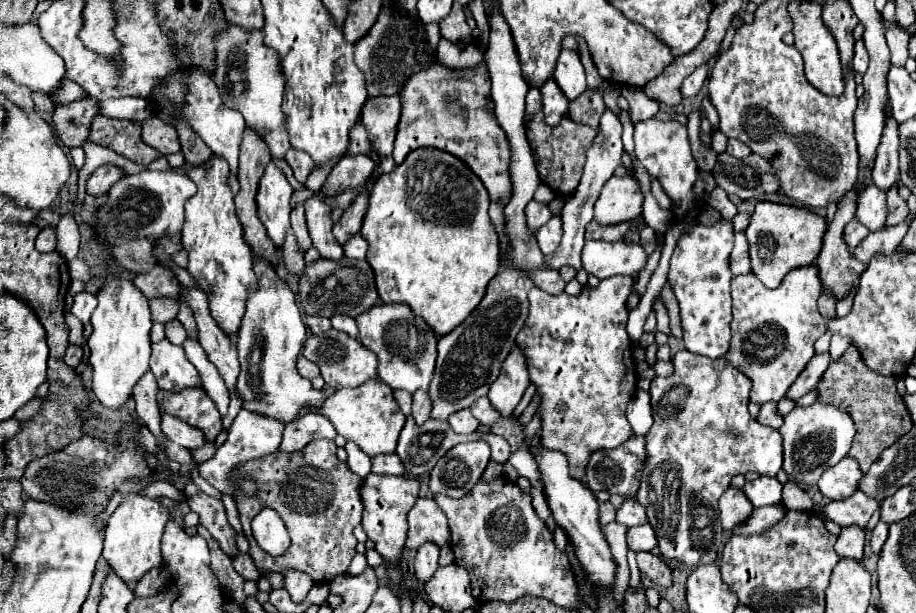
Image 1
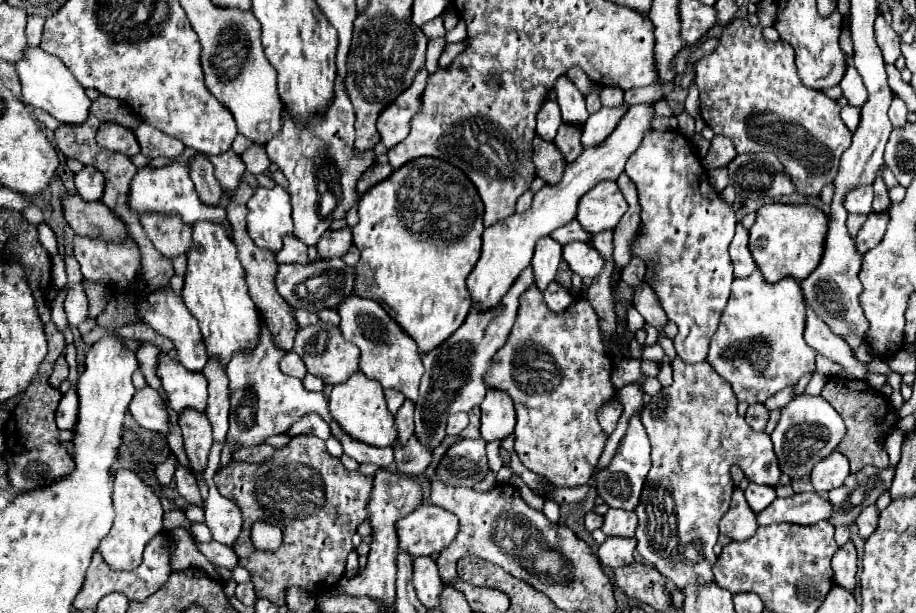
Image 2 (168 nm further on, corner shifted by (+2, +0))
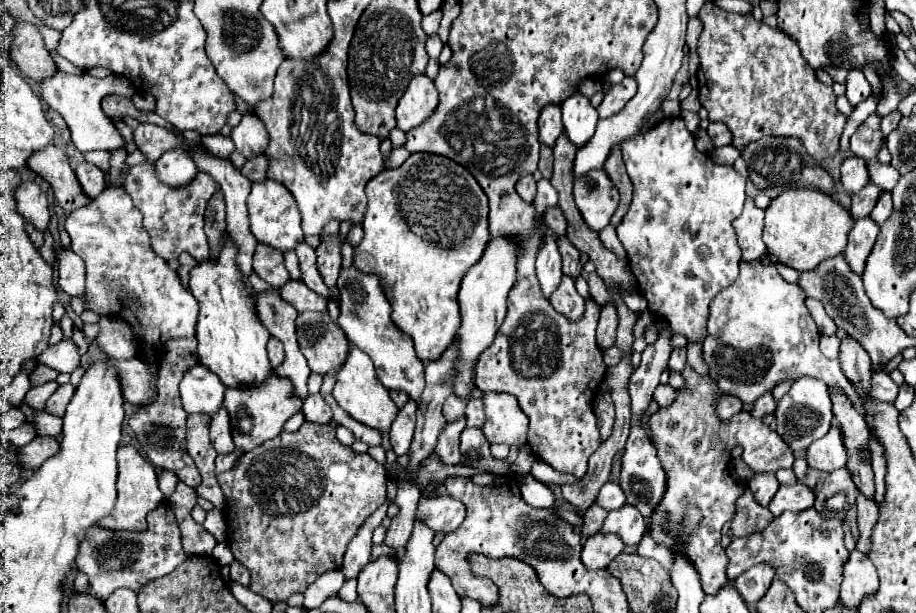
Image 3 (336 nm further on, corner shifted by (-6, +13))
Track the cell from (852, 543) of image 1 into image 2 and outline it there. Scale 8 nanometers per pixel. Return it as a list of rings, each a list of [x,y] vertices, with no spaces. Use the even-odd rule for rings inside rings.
[[[848,540],[844,546],[838,548],[838,552],[832,558],[832,570],[834,570],[836,584],[840,584],[848,590],[854,590],[854,586],[856,586],[856,560],[858,560],[856,548],[854,548],[852,540]]]

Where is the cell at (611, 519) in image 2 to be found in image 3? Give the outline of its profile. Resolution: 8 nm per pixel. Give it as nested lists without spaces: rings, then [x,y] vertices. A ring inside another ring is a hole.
[[[624,505],[616,511],[610,511],[600,533],[614,533],[622,539],[624,545],[638,545],[642,535],[646,533],[646,521],[640,515],[640,511],[636,511],[636,507]]]

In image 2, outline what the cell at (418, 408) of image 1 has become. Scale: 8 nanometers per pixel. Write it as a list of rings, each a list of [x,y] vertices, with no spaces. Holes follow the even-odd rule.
[[[406,400],[404,404],[402,404],[402,408],[398,410],[398,414],[396,414],[396,426],[398,426],[398,438],[402,440],[402,442],[406,442],[408,440],[408,436],[412,436],[414,432],[412,432],[412,428],[414,428],[414,420],[412,420],[412,416],[414,416],[414,402],[412,400]]]

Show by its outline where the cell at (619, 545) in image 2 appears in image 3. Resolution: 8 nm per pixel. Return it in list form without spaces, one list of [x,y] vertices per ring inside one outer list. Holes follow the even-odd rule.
[[[590,535],[582,547],[580,559],[584,563],[584,567],[590,569],[604,569],[608,567],[608,563],[620,555],[624,549],[624,543],[616,537],[616,535]]]

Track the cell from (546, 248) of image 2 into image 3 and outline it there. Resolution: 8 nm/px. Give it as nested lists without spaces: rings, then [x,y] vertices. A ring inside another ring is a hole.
[[[548,233],[544,237],[544,243],[538,251],[538,259],[536,259],[536,275],[542,287],[542,293],[546,299],[550,299],[550,295],[556,291],[556,287],[560,285],[562,279],[562,259],[558,253],[558,245],[556,245],[556,235]]]

